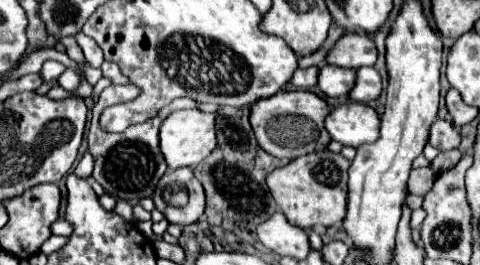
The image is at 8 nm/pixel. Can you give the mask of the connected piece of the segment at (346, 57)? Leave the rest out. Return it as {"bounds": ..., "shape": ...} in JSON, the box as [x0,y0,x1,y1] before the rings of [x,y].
{"bounds":[326,33,376,69],"shape":[[[346,33],[332,47],[332,51],[326,57],[326,63],[338,65],[338,67],[348,67],[348,69],[360,69],[364,65],[374,65],[376,63],[376,45],[368,35]]]}

